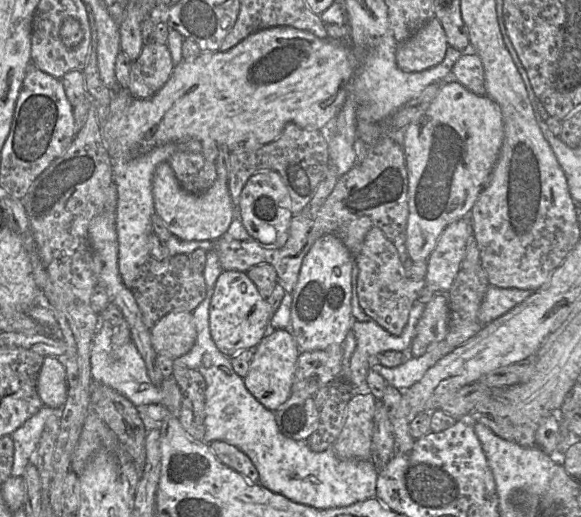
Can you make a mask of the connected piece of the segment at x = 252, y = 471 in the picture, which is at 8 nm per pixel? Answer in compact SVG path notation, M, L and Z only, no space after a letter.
M219 440L212 441L209 447L221 463L243 475L250 483L259 483L255 465L240 449Z

